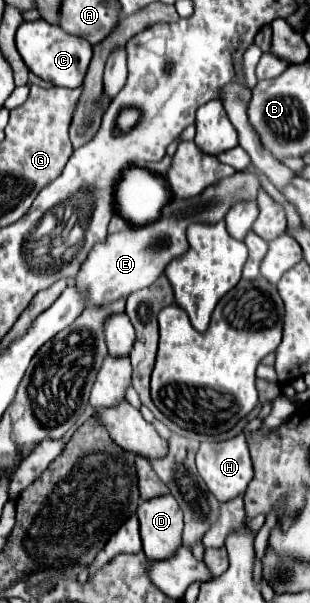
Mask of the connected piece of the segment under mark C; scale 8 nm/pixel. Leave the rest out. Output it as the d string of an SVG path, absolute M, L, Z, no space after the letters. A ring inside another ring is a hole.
M34 20L34 22L24 22L18 32L16 32L16 48L36 76L42 80L50 80L54 86L64 86L64 88L78 88L82 86L82 76L86 74L86 68L90 64L90 52L92 46L68 32L64 32L60 26L48 24L46 20Z

